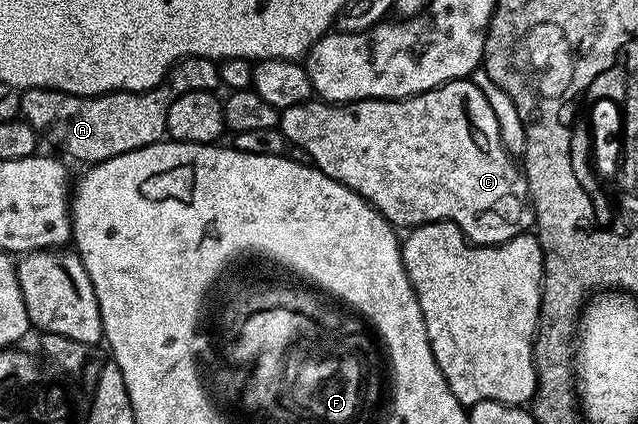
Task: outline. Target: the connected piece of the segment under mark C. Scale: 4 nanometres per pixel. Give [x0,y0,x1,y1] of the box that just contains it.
[280,80,534,245]

